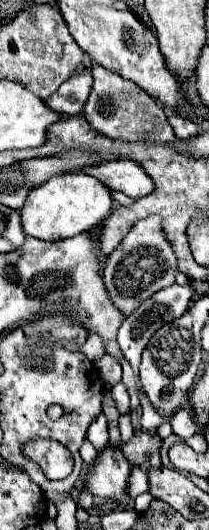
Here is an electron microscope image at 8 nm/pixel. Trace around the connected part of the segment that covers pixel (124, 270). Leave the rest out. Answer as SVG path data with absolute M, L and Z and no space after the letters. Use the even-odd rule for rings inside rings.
M154 214L136 222L124 240L116 246L116 250L106 258L102 278L108 292L112 294L112 302L116 302L116 306L128 316L146 298L154 296L162 288L172 286L176 282L176 274L178 258L162 230L162 218Z

